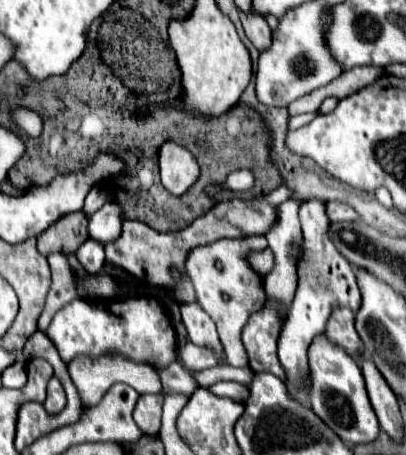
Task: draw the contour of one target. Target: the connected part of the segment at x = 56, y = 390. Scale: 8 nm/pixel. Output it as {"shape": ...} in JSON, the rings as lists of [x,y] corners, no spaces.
{"shape":[[[53,377],[47,385],[47,399],[43,403],[45,411],[49,411],[49,415],[57,415],[57,411],[63,411],[65,409],[65,391],[63,391],[63,385],[59,383],[57,377]]]}

